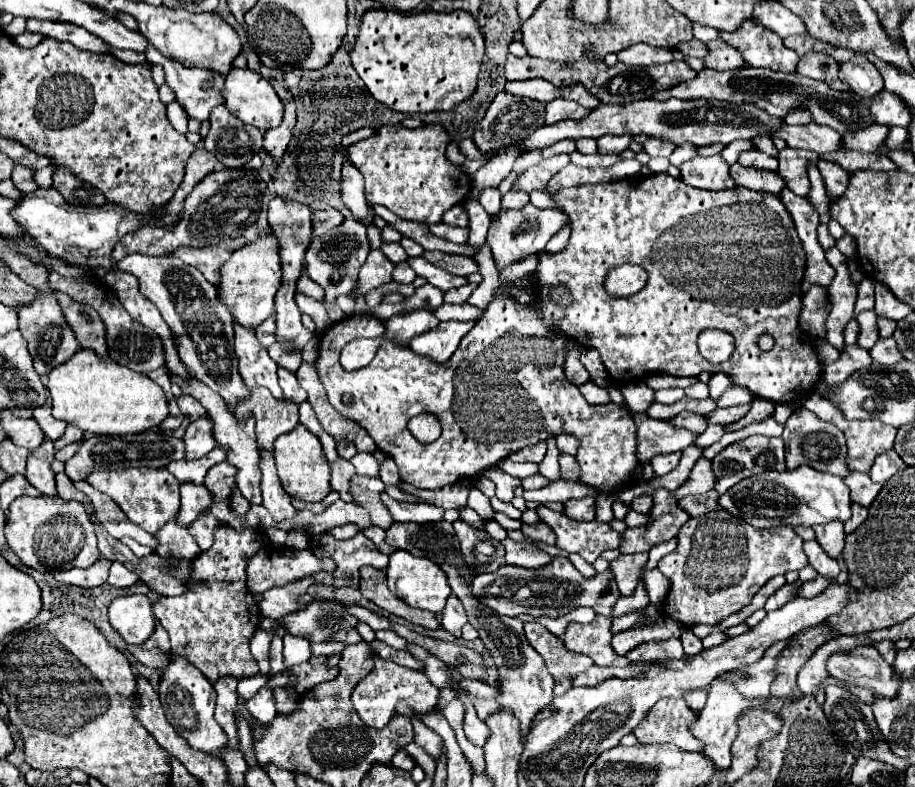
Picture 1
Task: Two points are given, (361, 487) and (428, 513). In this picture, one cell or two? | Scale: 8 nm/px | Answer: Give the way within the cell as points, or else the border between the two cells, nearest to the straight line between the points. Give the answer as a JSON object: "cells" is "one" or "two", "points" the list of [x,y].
{"cells":"two","points":[[385,492],[382,493],[381,498],[384,502],[384,505],[386,505],[387,510],[390,512],[392,519],[394,519],[395,522]]}

